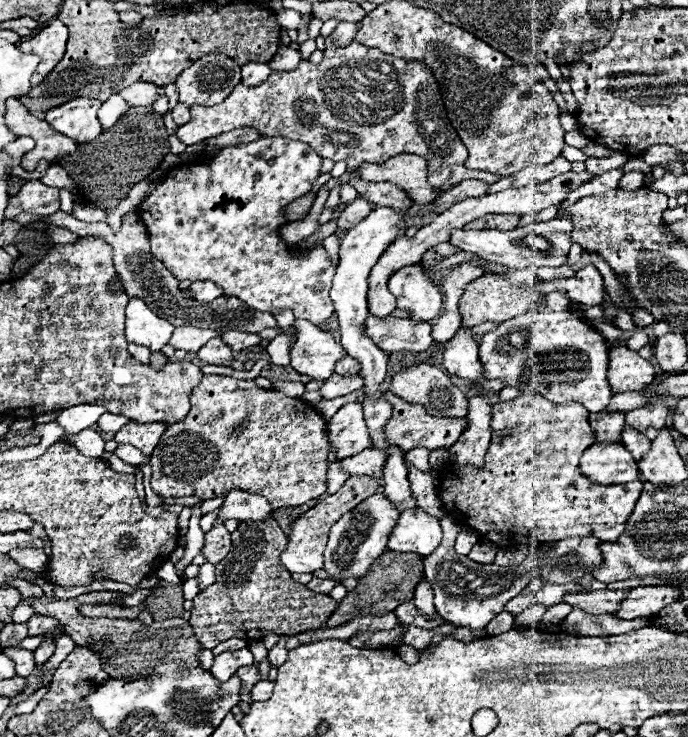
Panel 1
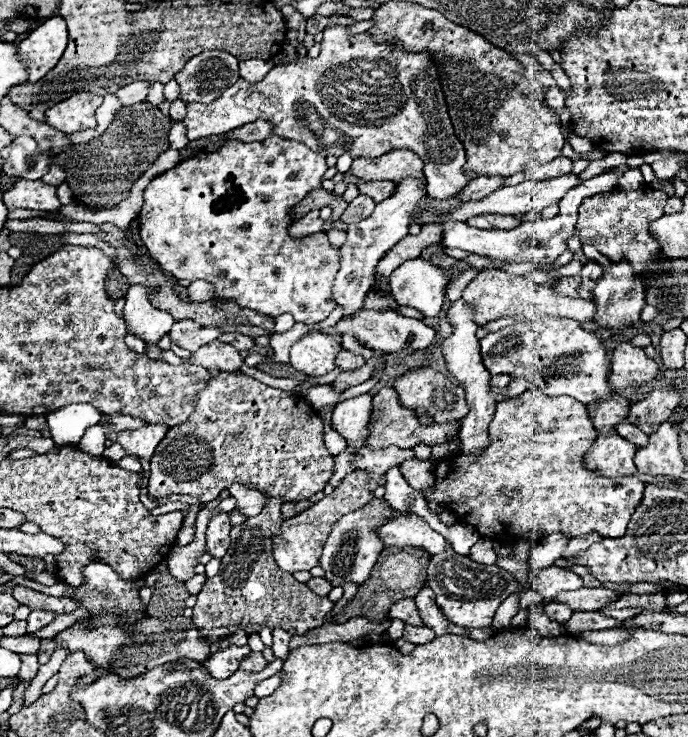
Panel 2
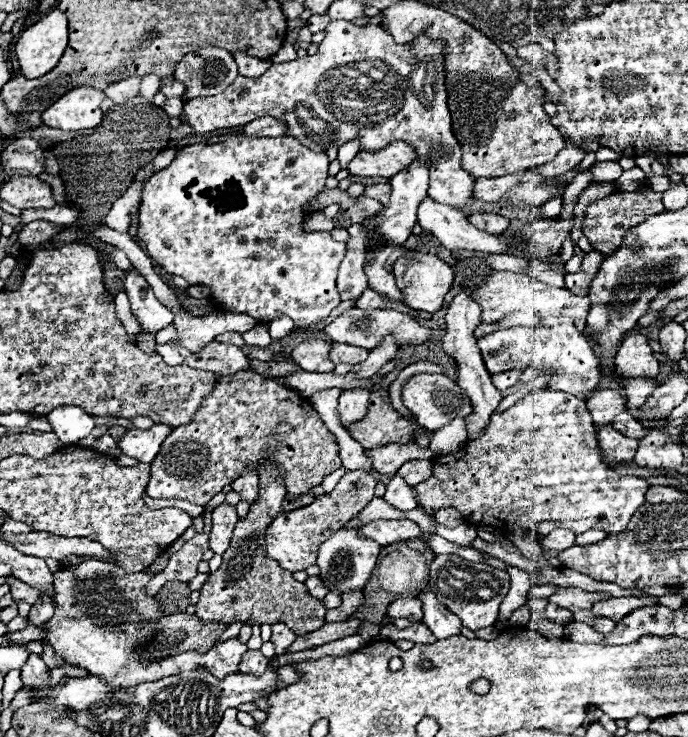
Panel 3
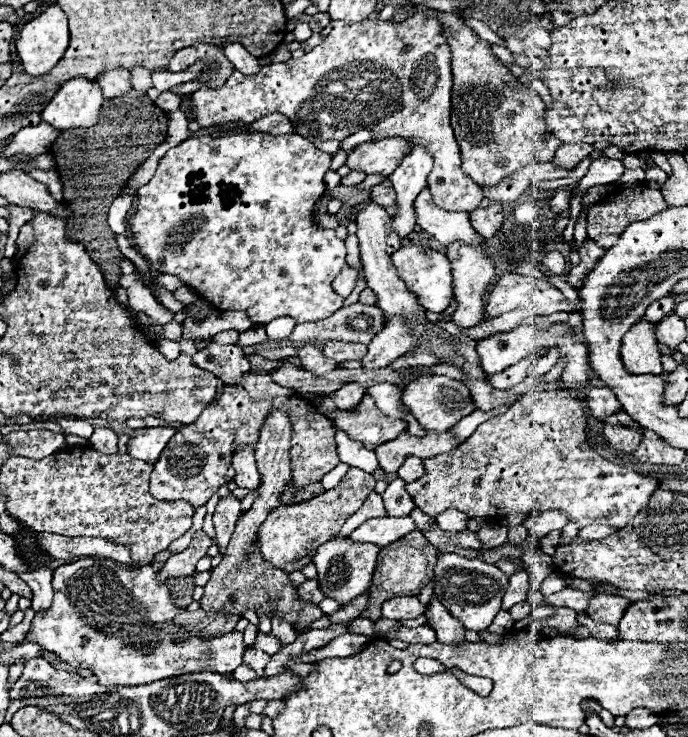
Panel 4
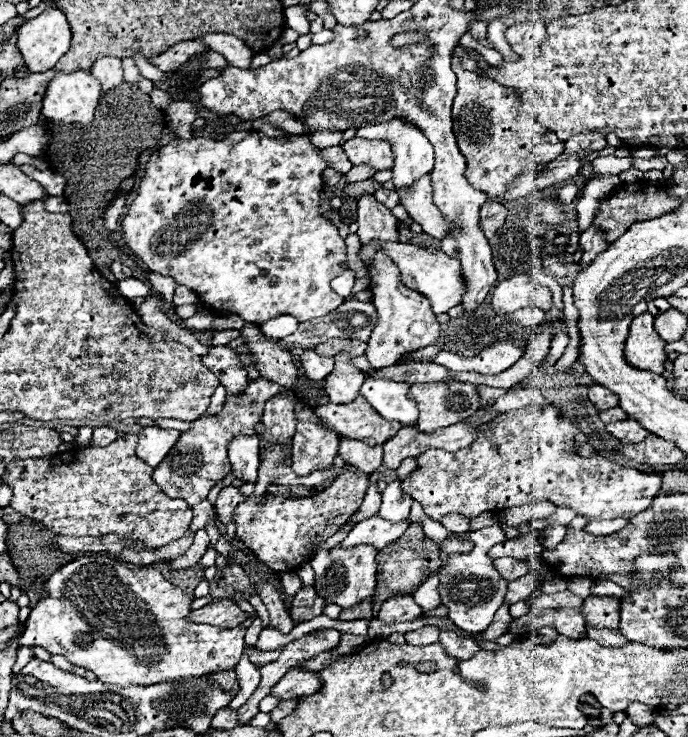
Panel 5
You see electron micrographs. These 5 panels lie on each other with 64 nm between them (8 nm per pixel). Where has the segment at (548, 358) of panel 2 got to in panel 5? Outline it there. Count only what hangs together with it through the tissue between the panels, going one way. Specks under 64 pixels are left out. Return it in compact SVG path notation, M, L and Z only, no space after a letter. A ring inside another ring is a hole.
M528 328L518 338L508 338L504 342L496 342L496 344L490 344L490 346L482 348L472 358L464 358L464 356L458 356L458 354L452 354L452 352L438 352L434 362L442 364L442 366L446 366L448 370L454 370L454 372L500 374L524 356L526 346L530 344L530 340L536 334L538 334L536 328Z

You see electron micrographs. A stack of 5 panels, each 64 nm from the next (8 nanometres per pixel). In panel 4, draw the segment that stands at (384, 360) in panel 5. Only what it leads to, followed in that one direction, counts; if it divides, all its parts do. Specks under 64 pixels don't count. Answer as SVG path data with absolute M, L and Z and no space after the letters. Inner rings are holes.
M368 204L356 218L358 224L358 232L356 236L360 238L360 256L362 256L362 266L364 266L364 274L366 274L366 282L368 288L372 288L378 296L378 308L386 312L388 322L382 328L382 332L378 332L374 336L374 340L368 344L368 354L362 360L362 368L364 370L378 370L378 368L386 368L390 362L394 362L396 358L400 358L402 354L410 352L420 338L426 336L426 330L432 328L428 324L424 324L426 320L426 310L422 310L414 298L414 294L410 294L404 288L404 282L398 278L396 268L390 260L390 256L402 248L398 234L394 234L388 226L390 226L390 216L388 212L378 206L378 204Z

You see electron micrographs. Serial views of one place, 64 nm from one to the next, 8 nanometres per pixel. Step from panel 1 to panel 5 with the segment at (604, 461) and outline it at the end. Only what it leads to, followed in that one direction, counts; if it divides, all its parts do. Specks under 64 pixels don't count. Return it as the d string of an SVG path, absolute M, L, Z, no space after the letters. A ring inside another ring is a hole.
M634 418L606 424L606 430L608 430L610 436L614 436L616 440L620 440L622 444L636 444L638 440L644 440L644 438L650 434L650 432L648 432L646 428L642 428L640 422L636 422Z

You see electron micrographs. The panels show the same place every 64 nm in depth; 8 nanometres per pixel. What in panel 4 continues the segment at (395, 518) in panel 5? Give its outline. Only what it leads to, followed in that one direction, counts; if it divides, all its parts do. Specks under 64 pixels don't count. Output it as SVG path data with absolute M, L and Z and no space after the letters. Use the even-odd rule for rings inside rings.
M396 478L388 484L382 498L384 498L384 506L388 510L388 516L394 516L394 518L408 516L416 508L412 496L406 492L406 482L400 478Z

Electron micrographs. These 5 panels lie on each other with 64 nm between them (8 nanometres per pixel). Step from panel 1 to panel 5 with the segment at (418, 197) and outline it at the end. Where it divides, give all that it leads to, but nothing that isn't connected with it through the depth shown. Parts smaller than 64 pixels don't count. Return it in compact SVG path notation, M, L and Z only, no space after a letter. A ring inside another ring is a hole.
M352 138L344 142L344 152L348 160L358 166L358 164L368 164L374 170L392 170L394 166L394 154L392 146L386 140L362 140L362 138Z

